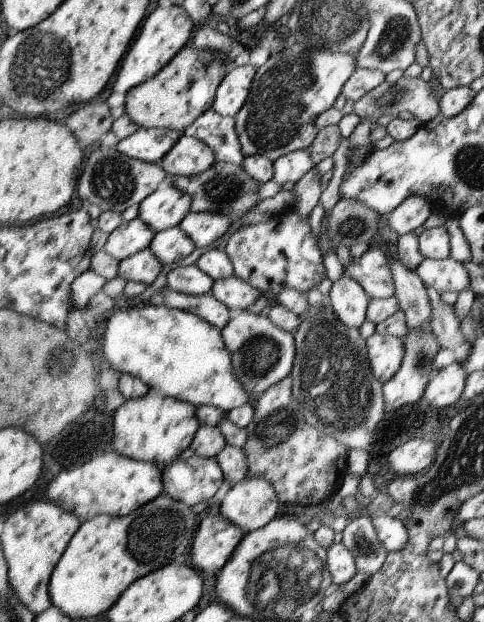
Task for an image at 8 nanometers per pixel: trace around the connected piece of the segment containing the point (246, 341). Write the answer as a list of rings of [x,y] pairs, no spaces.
[[[247,310],[231,313],[227,326],[220,330],[231,354],[233,374],[250,394],[261,394],[270,386],[289,376],[297,354],[294,333],[287,332],[269,320],[268,316],[253,314]]]

